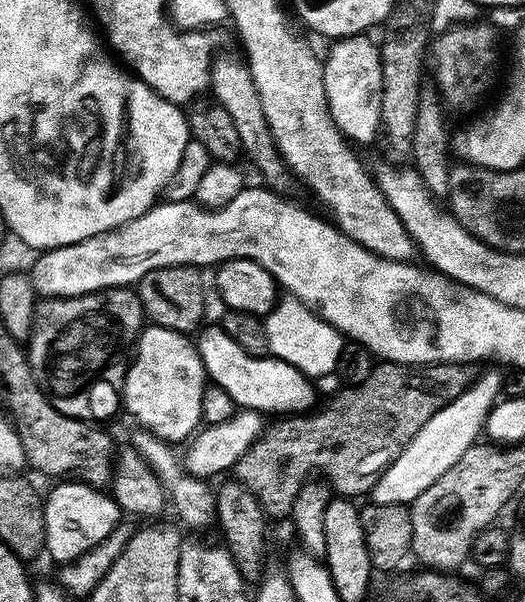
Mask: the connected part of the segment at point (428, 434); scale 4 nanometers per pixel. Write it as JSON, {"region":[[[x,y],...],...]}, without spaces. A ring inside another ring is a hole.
{"region":[[[484,375],[473,382],[472,388],[462,393],[460,402],[453,407],[442,409],[414,437],[407,449],[392,461],[384,474],[376,480],[370,496],[371,502],[377,507],[402,507],[411,505],[418,497],[422,497],[438,481],[442,481],[466,457],[468,450],[474,446],[472,434],[476,430],[487,428],[488,417],[502,395],[502,379],[496,375]]]}

